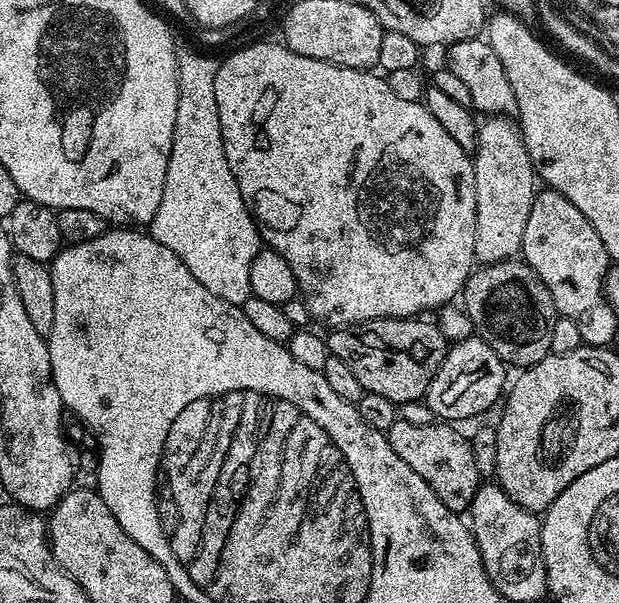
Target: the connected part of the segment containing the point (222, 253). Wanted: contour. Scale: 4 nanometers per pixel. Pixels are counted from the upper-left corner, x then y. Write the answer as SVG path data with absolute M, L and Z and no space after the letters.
M181 49L177 53L176 63L178 64L178 116L174 116L174 140L166 168L166 185L162 187L162 204L158 204L158 212L154 212L150 223L150 233L154 240L158 240L158 244L166 244L166 248L170 248L170 252L174 252L174 256L178 256L178 260L182 260L182 264L186 264L190 276L194 276L194 280L198 280L198 284L202 284L202 288L214 292L214 296L218 296L218 300L226 300L230 304L243 307L244 302L252 297L250 264L254 264L254 258L258 256L258 252L262 248L262 239L256 228L256 219L252 217L248 205L242 200L238 180L234 180L234 172L230 172L230 164L226 160L226 148L222 144L222 124L218 120L218 104L214 101L214 76L218 76L220 62L217 59L212 59L208 54Z

